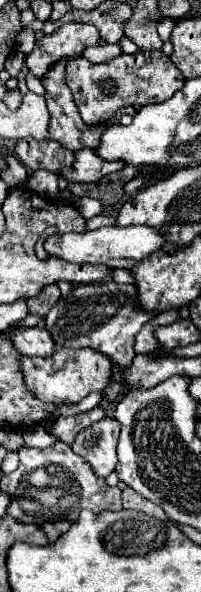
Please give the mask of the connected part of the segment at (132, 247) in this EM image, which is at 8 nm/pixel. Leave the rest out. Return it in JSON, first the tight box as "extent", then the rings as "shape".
{"extent":[44,227,162,267],"shape":[[[102,227],[96,231],[84,231],[84,233],[56,233],[50,235],[44,241],[44,249],[48,255],[52,257],[60,257],[66,259],[70,263],[100,263],[106,267],[134,267],[134,263],[138,263],[140,259],[152,255],[154,251],[158,251],[158,243],[162,243],[162,239],[158,239],[158,235],[154,235],[154,231],[150,231],[150,227]]]}

